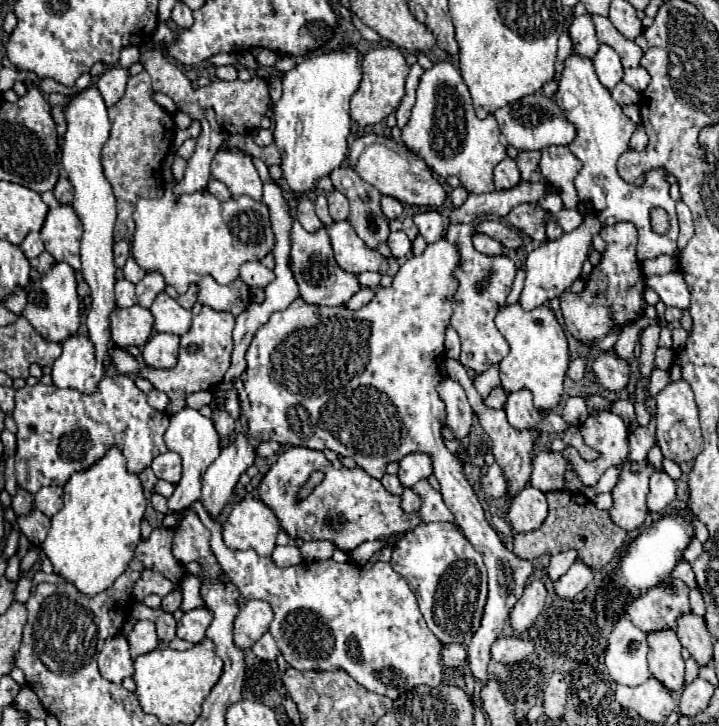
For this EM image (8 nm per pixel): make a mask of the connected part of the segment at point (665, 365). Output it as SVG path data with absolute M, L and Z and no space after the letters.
M658 348L658 350L656 350L656 368L660 368L660 370L670 370L672 360L674 360L672 348Z

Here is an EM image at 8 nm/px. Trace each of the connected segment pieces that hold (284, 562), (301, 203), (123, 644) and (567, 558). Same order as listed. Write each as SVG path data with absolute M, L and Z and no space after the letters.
M276 546L272 552L272 560L276 566L286 568L286 566L296 566L302 562L302 554L296 546Z
M298 194L294 196L296 198L296 216L298 216L298 222L306 228L306 230L318 230L322 228L322 222L316 218L314 214L314 204L312 200L306 196L306 194Z
M114 636L104 642L98 654L98 668L100 674L110 682L122 682L124 678L134 674L132 656L128 648L128 640L124 636Z
M568 550L568 552L562 552L562 554L556 554L550 558L548 566L544 568L546 576L552 578L552 580L558 580L560 576L564 576L568 572L568 568L576 562L578 558L578 552L576 550Z

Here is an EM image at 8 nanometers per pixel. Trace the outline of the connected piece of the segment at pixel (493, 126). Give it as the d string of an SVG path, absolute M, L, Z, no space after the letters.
M438 62L422 74L410 122L402 128L402 142L436 174L452 174L460 178L462 186L475 194L495 190L492 170L506 158L508 150L508 142L494 116L484 120L476 118L472 98L460 70L450 62Z

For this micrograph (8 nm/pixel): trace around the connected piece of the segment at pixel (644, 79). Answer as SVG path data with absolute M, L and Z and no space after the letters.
M640 66L640 68L630 68L630 70L624 70L624 78L622 78L628 86L632 86L636 92L644 92L648 82L650 82L650 76L648 72Z

